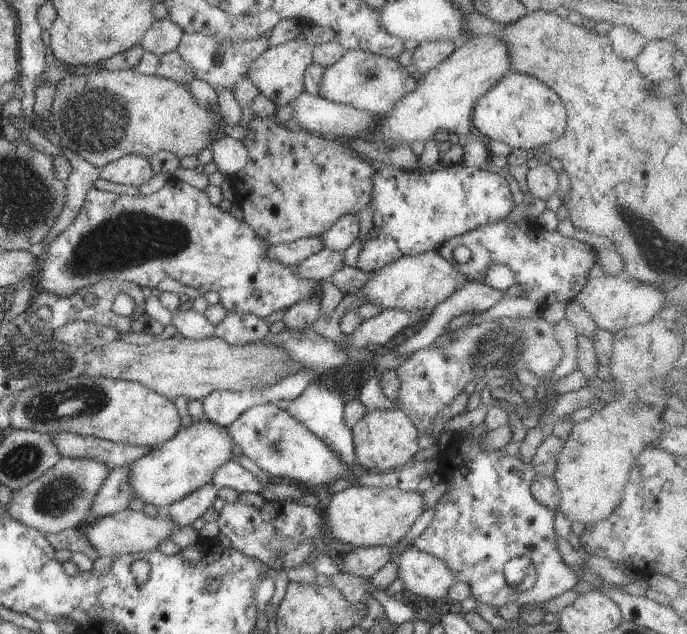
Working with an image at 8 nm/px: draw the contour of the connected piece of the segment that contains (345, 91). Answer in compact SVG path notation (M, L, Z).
M347 49L344 56L324 70L318 95L338 102L354 106L356 110L366 110L377 116L392 112L394 104L416 90L417 80L400 64L398 59L372 54L360 49Z

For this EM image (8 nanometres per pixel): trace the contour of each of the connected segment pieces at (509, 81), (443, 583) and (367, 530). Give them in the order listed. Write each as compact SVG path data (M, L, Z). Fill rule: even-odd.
M510 73L500 78L476 101L472 122L490 140L506 142L524 153L558 140L566 132L566 108L558 94L544 81L526 73Z
M414 545L408 546L399 557L398 578L410 592L425 600L444 598L455 583L454 574L446 562L427 552L420 552Z
M355 484L342 492L334 493L330 504L324 509L323 516L324 526L333 538L344 544L362 548L397 544L406 536L422 512L424 512L422 492L388 486L361 487Z

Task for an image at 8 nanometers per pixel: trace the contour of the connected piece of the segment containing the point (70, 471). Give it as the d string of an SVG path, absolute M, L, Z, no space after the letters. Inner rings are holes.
M61 457L42 476L12 491L6 514L16 522L44 534L62 532L68 528L78 529L98 494L98 488L110 472L112 468L92 458Z

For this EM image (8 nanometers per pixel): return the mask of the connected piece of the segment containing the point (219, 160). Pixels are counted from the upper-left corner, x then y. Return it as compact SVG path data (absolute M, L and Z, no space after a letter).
M225 132L210 144L210 148L213 150L213 161L218 165L218 171L227 177L240 172L248 164L246 145Z

